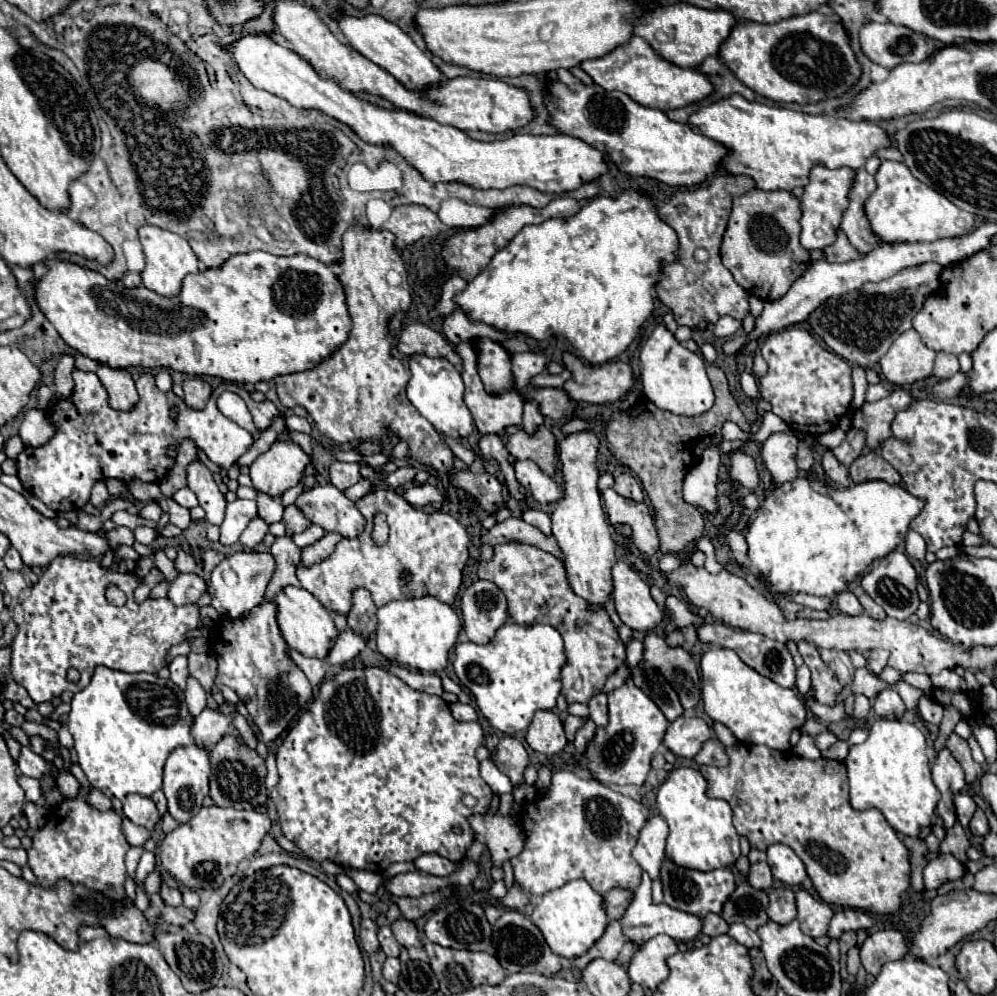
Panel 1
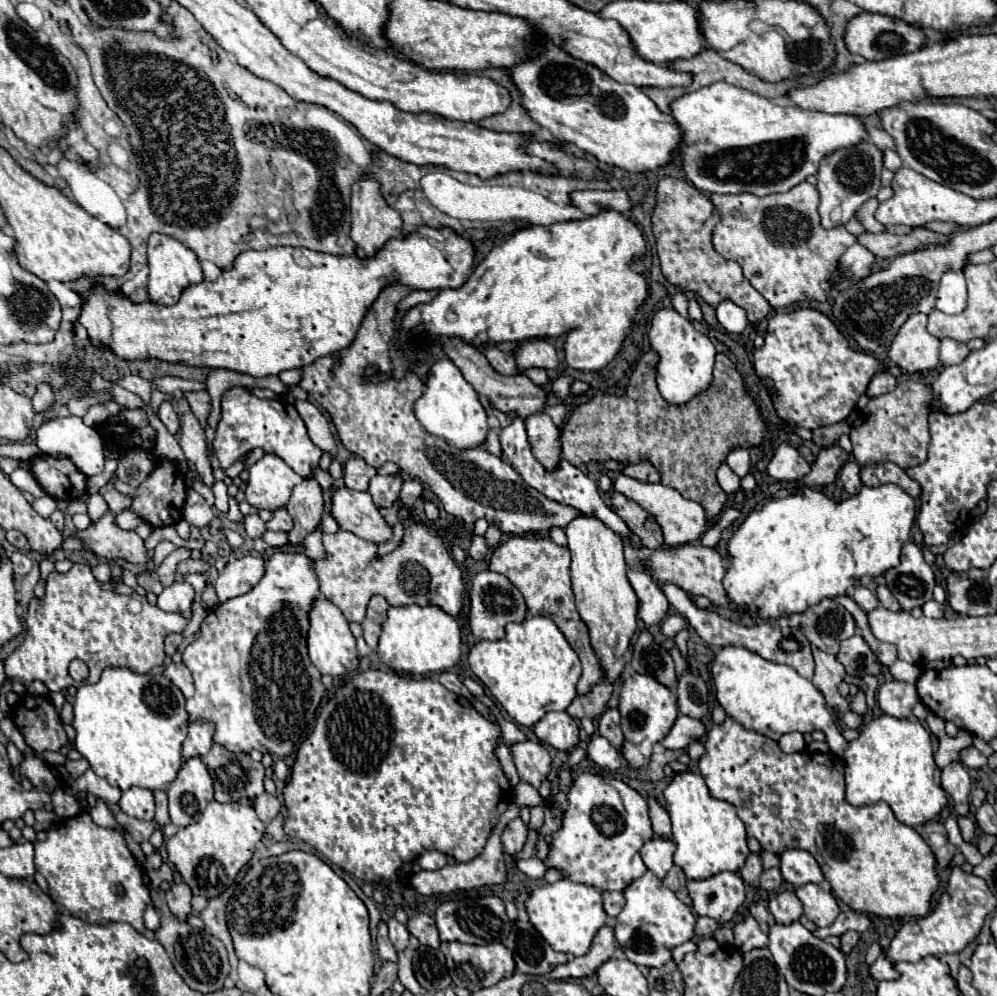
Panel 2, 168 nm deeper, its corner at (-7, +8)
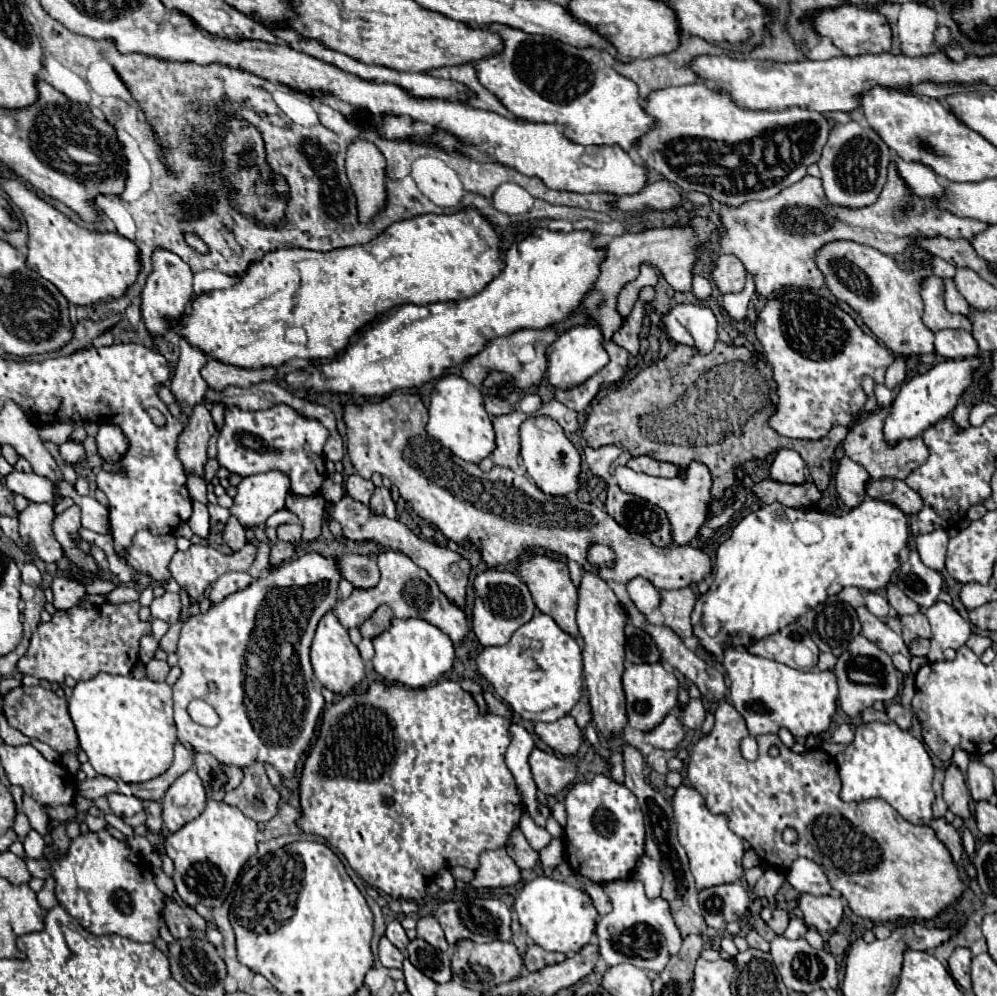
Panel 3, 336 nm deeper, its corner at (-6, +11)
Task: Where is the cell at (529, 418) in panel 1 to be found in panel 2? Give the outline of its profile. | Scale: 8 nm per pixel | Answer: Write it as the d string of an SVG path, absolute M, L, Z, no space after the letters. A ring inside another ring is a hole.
M542 412L528 416L524 422L532 454L546 470L556 470L562 460L560 428L552 422L550 416L544 416Z

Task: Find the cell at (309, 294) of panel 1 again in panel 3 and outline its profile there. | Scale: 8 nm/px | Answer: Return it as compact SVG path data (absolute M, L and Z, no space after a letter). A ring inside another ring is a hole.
M463 209L455 215L429 213L429 215L419 215L419 217L413 217L413 219L407 219L407 221L399 221L399 223L387 227L381 235L377 235L375 241L371 241L367 245L343 247L343 249L333 249L333 251L327 251L327 253L311 251L311 249L275 249L275 251L269 251L267 255L263 255L259 261L253 261L247 267L247 271L241 277L237 277L233 287L221 289L221 291L209 291L209 293L201 293L197 297L193 297L191 303L189 303L189 311L183 313L183 317L179 317L179 319L171 319L171 329L179 337L187 337L187 341L191 341L191 345L195 345L195 349L207 353L209 359L215 359L215 361L221 361L221 363L227 363L227 365L235 365L235 367L241 367L241 369L279 367L285 361L295 359L295 357L301 357L301 359L333 359L339 353L339 349L345 349L349 345L351 337L363 325L385 315L393 307L399 307L403 303L427 305L427 303L435 303L435 301L459 301L459 299L473 297L475 293L479 293L503 269L503 263L499 265L499 245L501 245L501 241L499 241L497 231L493 229L493 225L487 219L483 219L475 209ZM287 325L303 327L307 331L307 345L295 345L295 343L285 341L283 335L285 335Z

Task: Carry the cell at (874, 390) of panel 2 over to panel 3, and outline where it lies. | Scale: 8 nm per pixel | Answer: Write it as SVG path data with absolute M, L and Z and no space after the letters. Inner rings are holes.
M895 357L895 361L889 365L887 375L885 375L885 387L887 389L895 389L897 385L901 385L907 377L907 367L905 367L905 359L903 357Z

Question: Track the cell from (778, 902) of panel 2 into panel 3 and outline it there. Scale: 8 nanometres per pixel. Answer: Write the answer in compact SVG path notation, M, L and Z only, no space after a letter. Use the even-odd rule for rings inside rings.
M773 909L773 919L769 921L769 927L775 931L775 933L783 933L787 929L787 923L789 923L789 913L785 909Z

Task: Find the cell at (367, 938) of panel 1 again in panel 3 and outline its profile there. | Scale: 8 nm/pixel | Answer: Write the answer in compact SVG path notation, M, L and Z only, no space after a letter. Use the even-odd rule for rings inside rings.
M383 935L379 941L379 959L381 959L383 967L399 967L401 969L403 953L395 945L391 945L391 941L387 941L387 937Z

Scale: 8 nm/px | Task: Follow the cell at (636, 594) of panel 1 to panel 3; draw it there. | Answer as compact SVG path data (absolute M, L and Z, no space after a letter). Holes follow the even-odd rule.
M635 577L627 583L627 593L631 597L631 601L635 603L635 607L643 613L643 615L649 615L653 609L659 607L659 601L661 601L661 595L659 591L643 577Z

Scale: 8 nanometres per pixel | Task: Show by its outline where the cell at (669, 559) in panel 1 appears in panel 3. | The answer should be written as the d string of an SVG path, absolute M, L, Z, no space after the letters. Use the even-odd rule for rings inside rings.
M591 545L587 549L587 561L591 569L583 569L581 585L579 585L579 607L577 607L577 625L583 637L583 665L585 665L585 679L593 709L593 725L599 729L601 735L615 735L621 733L627 725L625 715L625 695L621 687L623 675L623 661L625 661L625 625L629 623L627 607L613 589L599 577L601 569L615 565L615 551L609 545Z

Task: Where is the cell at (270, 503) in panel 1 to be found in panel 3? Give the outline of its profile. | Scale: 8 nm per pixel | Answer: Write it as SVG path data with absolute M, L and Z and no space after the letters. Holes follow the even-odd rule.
M289 523L279 525L279 527L277 527L277 537L279 537L279 541L295 543L295 541L301 539L301 527L299 527L299 525L289 525Z

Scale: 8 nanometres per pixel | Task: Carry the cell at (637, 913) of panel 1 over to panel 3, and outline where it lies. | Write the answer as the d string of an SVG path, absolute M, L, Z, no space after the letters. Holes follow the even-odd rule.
M635 879L627 881L609 881L603 885L605 893L611 897L613 911L603 915L597 923L599 953L609 967L619 963L631 963L641 969L651 969L655 973L663 971L671 955L681 947L681 933L675 929L675 919L663 897L649 899L645 895L643 883Z

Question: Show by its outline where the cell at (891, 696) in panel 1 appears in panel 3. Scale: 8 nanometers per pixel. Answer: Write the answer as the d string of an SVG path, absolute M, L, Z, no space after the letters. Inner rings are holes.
M893 701L893 703L887 705L885 711L887 711L889 721L897 723L901 729L911 729L911 725L913 725L913 721L911 721L911 713L909 713L901 703Z

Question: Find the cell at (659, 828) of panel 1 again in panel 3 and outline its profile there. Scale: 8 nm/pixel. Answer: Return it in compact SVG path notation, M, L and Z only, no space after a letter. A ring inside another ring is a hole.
M643 855L635 867L635 877L643 881L647 897L657 897L661 893L661 883L663 883L663 873L659 869L659 861L651 861L651 857Z

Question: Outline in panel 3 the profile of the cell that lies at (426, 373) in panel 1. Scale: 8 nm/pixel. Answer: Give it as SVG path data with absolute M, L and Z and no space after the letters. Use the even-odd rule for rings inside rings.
M449 373L447 377L437 379L435 387L431 389L429 421L425 429L429 435L441 441L441 445L449 447L457 457L471 463L481 463L495 449L495 433L491 419L483 407L481 391L475 389L469 381L463 381L463 377L457 373Z

